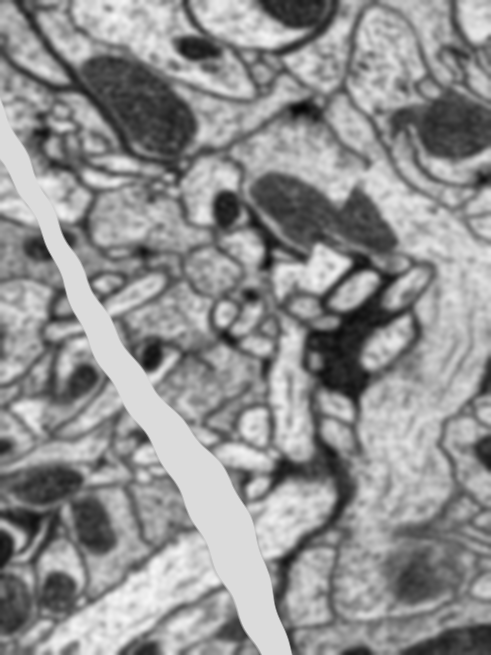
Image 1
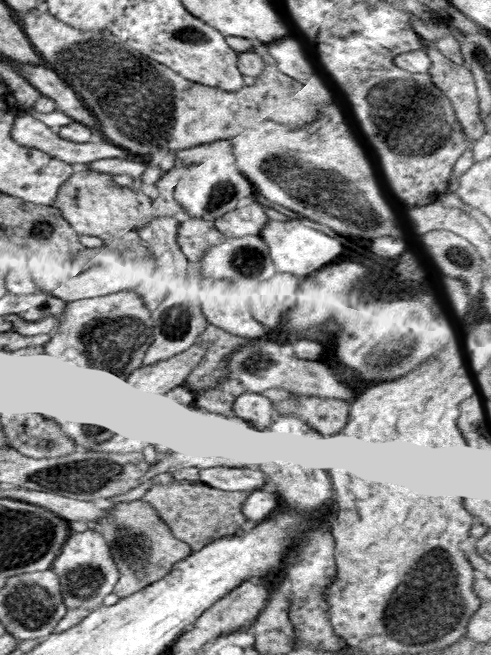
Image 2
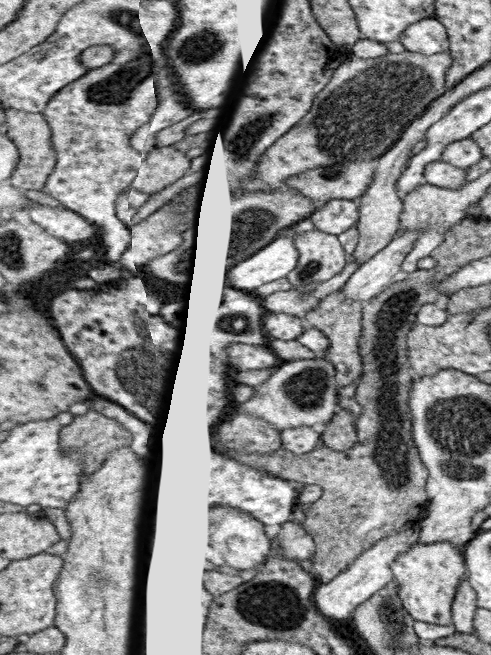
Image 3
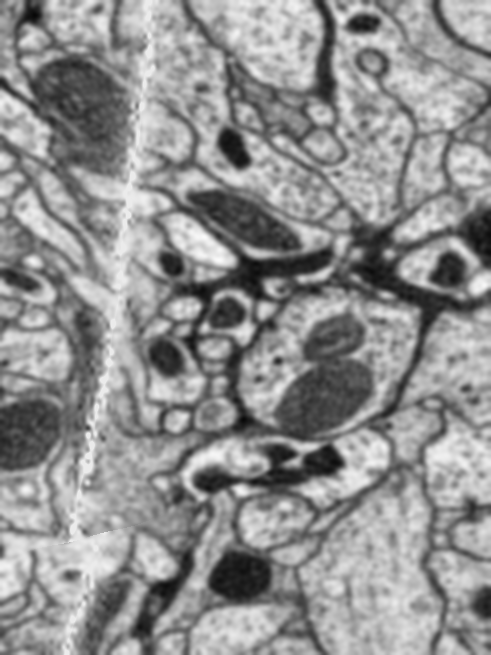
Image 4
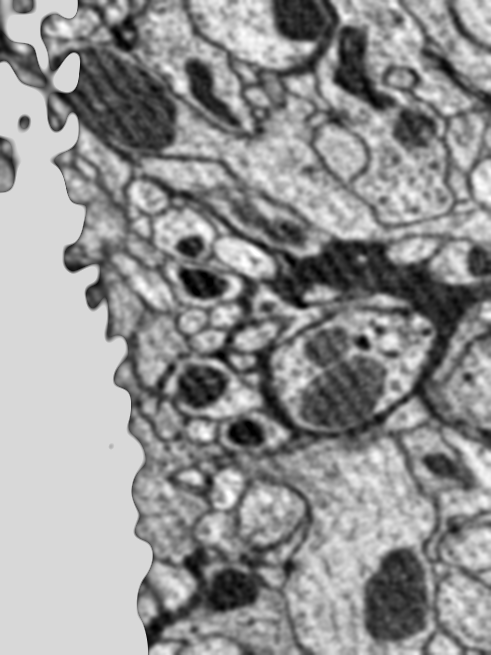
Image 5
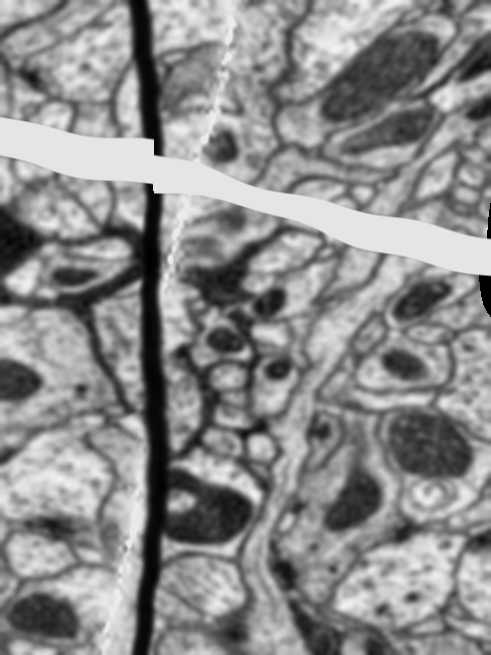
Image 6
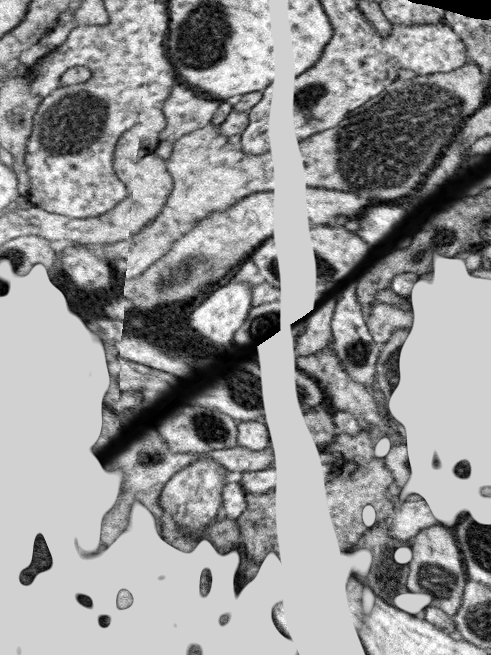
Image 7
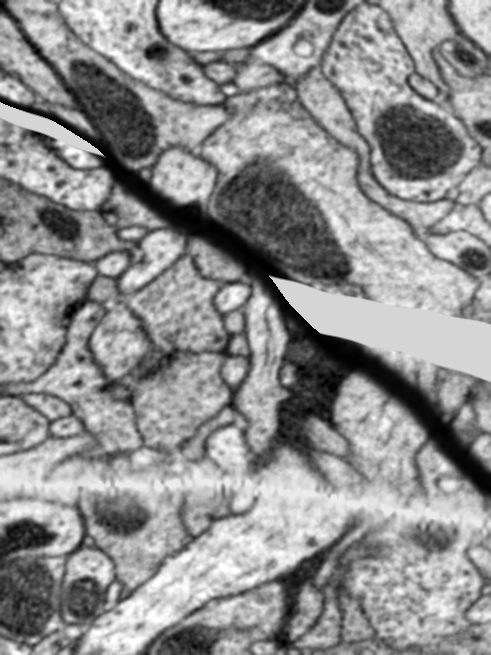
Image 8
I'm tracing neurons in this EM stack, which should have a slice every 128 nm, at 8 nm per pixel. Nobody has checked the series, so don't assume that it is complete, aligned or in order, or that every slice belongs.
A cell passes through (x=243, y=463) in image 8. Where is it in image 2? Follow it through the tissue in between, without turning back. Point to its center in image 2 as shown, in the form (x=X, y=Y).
(x=257, y=410)

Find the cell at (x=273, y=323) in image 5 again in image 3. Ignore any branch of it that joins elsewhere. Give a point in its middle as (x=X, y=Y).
(x=244, y=356)

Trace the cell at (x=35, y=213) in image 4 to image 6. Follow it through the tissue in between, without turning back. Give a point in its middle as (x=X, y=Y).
(x=438, y=176)

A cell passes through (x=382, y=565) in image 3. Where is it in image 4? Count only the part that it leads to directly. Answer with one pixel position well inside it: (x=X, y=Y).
(x=161, y=566)

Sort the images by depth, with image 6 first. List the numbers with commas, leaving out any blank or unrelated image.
6, 4, 3, 5, 7, 2, 1, 8

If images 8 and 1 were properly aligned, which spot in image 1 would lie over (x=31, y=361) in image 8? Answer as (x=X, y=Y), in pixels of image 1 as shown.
(x=17, y=373)

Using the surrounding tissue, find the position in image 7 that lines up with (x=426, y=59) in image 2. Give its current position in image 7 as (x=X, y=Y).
(x=49, y=75)

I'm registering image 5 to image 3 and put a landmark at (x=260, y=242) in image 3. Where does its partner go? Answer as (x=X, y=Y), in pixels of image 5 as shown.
(x=234, y=227)

